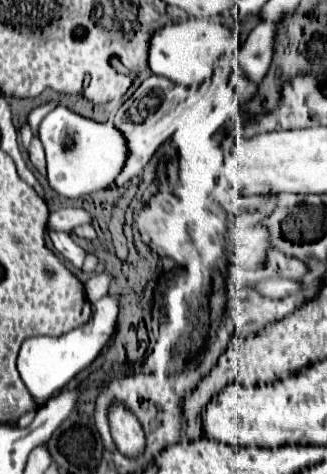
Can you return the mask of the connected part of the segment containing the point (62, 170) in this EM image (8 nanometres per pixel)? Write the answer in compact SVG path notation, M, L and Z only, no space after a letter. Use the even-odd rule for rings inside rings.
M57 106L45 116L39 128L39 138L47 154L49 186L65 198L79 198L111 188L129 156L127 138L119 128L115 128L111 122L97 122L75 114L65 106ZM65 136L73 136L73 144L69 148L65 148Z

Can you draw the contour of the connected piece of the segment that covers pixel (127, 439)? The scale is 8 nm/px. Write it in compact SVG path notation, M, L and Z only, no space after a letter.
M115 404L109 412L109 424L111 424L111 436L117 444L117 450L123 456L137 458L145 450L145 434L139 424L139 420L121 404Z

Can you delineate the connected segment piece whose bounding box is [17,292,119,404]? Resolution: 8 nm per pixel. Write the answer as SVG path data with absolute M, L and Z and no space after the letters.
M107 292L103 298L93 302L93 314L85 326L79 326L59 338L29 338L23 342L17 358L17 370L39 404L45 404L53 394L57 394L57 390L61 390L69 380L73 380L79 372L93 364L93 360L111 340L117 326L117 316L119 296Z

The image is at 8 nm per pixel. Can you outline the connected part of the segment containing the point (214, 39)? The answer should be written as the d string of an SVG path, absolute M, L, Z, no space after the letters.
M187 20L161 28L161 32L153 34L149 46L149 68L157 76L165 76L175 84L191 88L207 82L213 76L219 58L231 54L237 48L239 38L233 28L211 20Z

